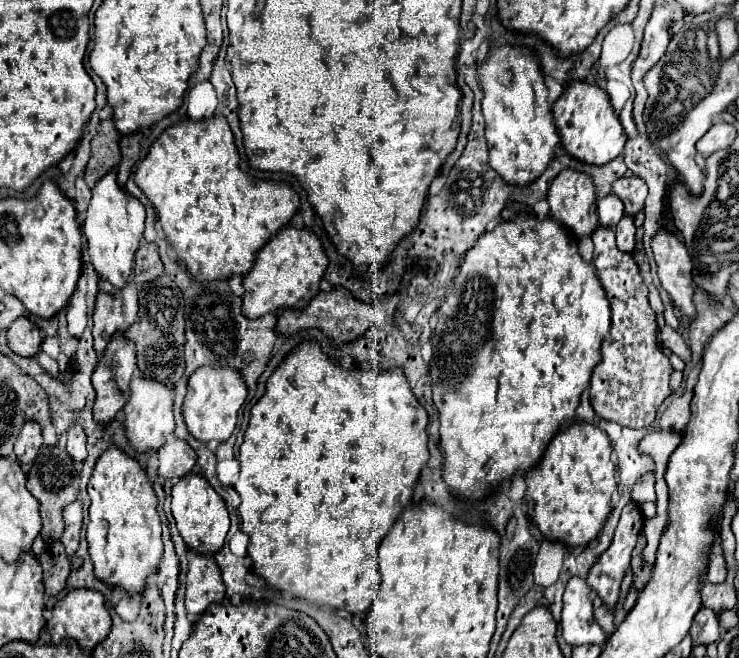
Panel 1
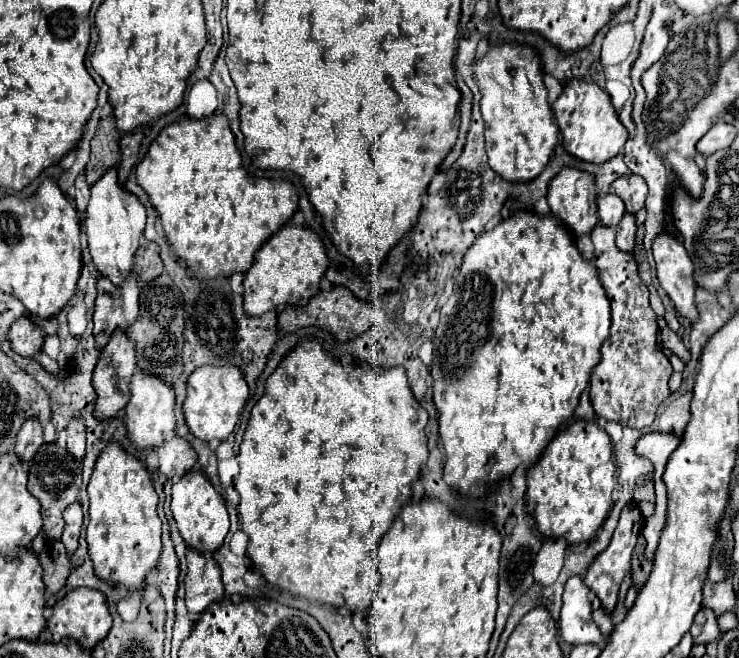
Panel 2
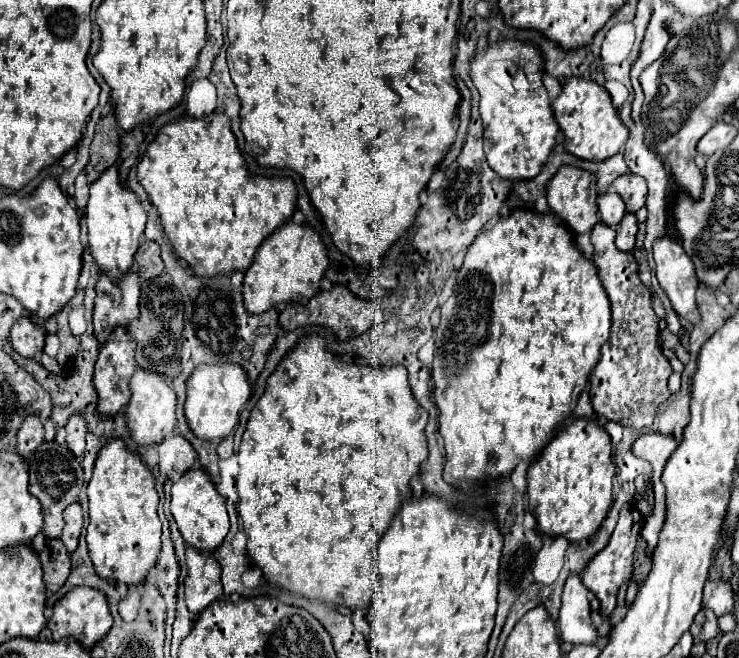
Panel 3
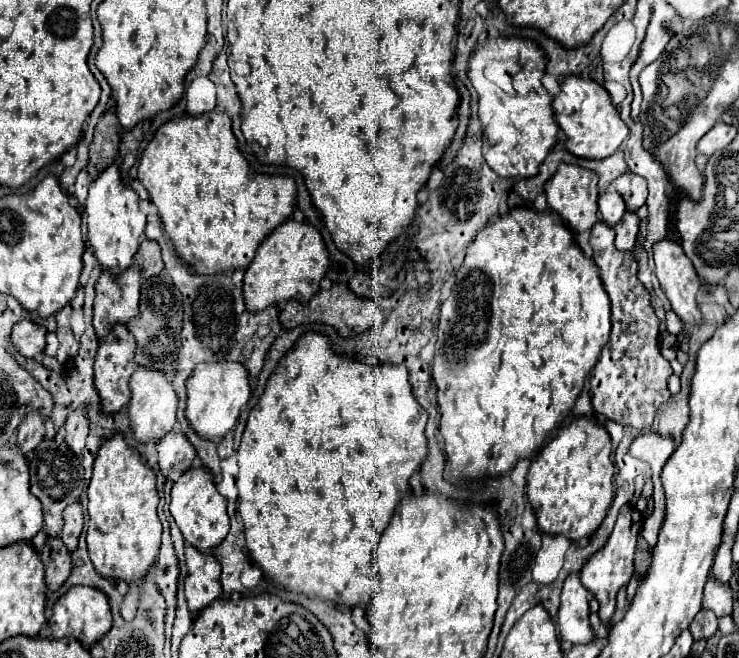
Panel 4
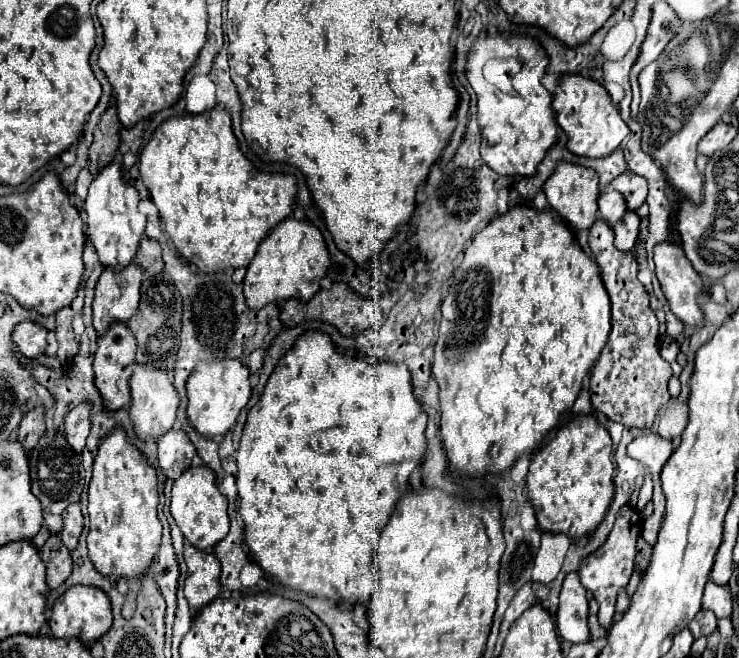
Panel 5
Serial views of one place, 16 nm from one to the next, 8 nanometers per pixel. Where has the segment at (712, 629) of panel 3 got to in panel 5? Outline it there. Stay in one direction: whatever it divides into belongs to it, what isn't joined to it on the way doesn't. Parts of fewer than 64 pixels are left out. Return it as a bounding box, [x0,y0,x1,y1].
[688,610,718,638]

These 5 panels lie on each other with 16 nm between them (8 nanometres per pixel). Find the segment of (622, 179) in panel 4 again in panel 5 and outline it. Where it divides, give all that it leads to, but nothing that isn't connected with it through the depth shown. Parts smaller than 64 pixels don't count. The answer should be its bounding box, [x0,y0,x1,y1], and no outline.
[610,172,648,210]

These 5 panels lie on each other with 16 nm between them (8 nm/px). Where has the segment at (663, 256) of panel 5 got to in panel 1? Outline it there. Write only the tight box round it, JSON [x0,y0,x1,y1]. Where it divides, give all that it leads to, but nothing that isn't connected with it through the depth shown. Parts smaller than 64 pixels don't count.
[652,232,696,318]

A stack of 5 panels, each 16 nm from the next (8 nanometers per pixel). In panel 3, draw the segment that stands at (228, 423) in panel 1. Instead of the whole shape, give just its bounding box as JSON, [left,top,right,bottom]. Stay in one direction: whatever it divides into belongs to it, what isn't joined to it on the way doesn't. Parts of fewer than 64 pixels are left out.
[186,364,250,440]

